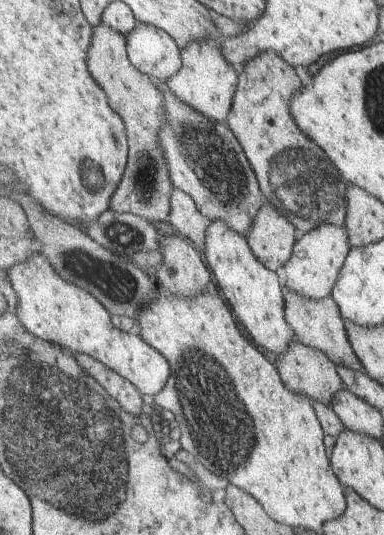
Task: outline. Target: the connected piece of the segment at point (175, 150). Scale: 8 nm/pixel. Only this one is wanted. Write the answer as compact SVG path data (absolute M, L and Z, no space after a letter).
M166 81L157 82L157 85L163 93L168 116L168 124L159 132L159 140L163 146L163 151L166 153L171 181L174 186L192 196L200 212L210 220L225 220L234 230L246 234L252 223L255 222L259 210L264 206L266 196L262 192L259 177L247 157L244 145L226 122L218 122L186 104L173 93Z

